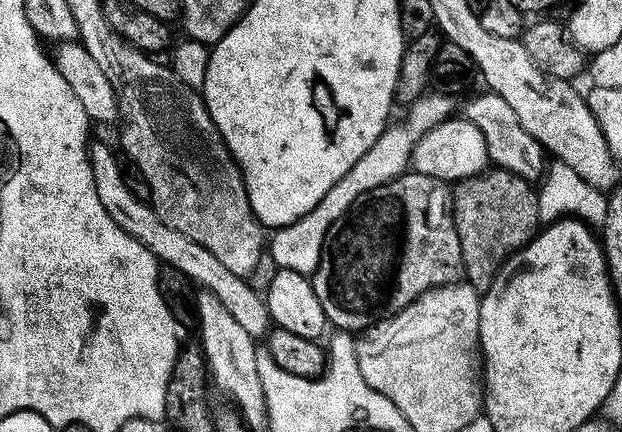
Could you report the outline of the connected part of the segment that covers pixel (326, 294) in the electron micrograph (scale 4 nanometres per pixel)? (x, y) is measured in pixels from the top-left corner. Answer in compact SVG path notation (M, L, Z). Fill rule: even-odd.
M409 170L357 198L356 202L349 207L347 212L333 222L324 238L319 264L311 275L310 280L312 282L312 288L315 290L315 296L322 303L326 321L338 331L355 334L367 330L383 320L388 320L396 313L402 312L411 302L417 300L418 297L433 288L441 288L444 285L460 283L464 279L464 275L465 267L463 266L462 250L460 249L459 236L455 233L453 222L450 185L439 178L431 178L427 174L419 174L418 172Z

